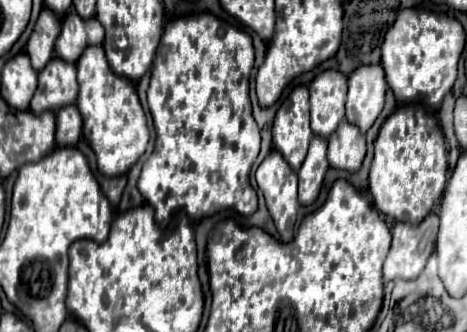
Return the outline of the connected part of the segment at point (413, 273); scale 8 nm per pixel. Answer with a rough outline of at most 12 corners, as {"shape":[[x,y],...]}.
{"shape":[[438,217],[396,223],[384,279],[416,279],[434,251]]}

